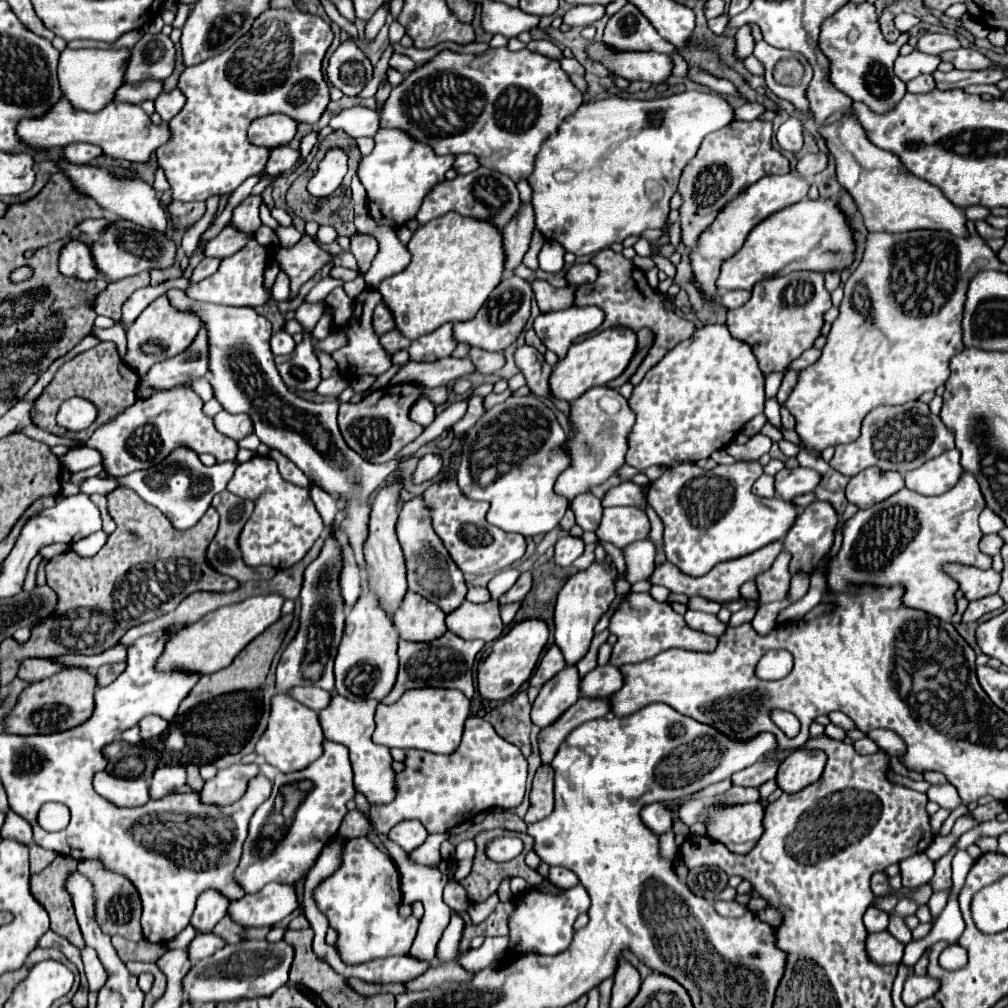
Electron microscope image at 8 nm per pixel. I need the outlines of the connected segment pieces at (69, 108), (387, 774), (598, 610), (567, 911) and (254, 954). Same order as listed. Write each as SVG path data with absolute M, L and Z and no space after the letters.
M68 100L58 102L44 118L24 118L18 126L18 134L22 142L34 148L64 148L74 142L96 144L104 150L106 156L122 158L130 162L148 162L150 156L170 140L168 124L152 124L148 114L138 104L128 102L110 102L100 112L84 112L76 110Z
M334 694L332 706L328 706L328 710L320 712L320 724L322 724L326 738L332 738L334 742L344 744L350 750L350 762L354 768L354 788L360 794L364 794L370 804L384 806L396 798L396 772L392 768L390 750L384 746L376 746L370 738L374 732L376 706L378 704L374 700L352 702L344 696Z
M606 558L606 564L594 562L588 570L578 572L572 576L564 588L558 594L556 610L554 610L554 642L560 648L564 662L568 666L576 666L588 652L592 636L594 636L594 626L600 620L600 616L608 610L612 600L616 598L614 592L614 580L616 580L616 568L612 564L612 558Z
M584 886L568 888L562 894L548 894L548 892L524 892L514 902L514 912L508 918L510 928L510 942L508 950L512 954L542 954L542 956L554 956L560 954L564 948L570 946L574 936L574 920L588 910L590 898L584 890Z
M242 940L228 944L214 956L200 960L184 978L184 994L190 1002L224 1002L238 998L270 996L288 982L288 972L294 960L294 948L286 942Z

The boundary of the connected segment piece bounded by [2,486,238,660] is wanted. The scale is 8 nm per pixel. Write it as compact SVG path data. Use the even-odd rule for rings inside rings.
M120 486L108 494L108 510L118 528L110 534L108 542L96 556L82 558L74 550L68 550L60 556L54 556L46 564L48 586L52 586L52 590L56 590L60 598L58 608L50 618L38 622L32 628L32 638L28 640L28 644L18 646L12 638L6 640L2 646L4 656L20 656L22 660L22 658L56 658L62 654L84 654L84 656L102 654L108 648L116 646L130 628L148 622L160 614L172 612L190 592L196 590L228 592L238 586L234 578L216 572L206 560L206 548L218 530L218 512L214 506L208 508L208 512L200 518L200 522L194 528L176 530L156 506L144 502L132 488ZM132 532L136 532L138 538L134 538Z

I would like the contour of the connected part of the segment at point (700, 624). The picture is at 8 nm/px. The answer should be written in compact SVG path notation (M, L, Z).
M688 610L684 614L684 620L686 620L686 624L690 628L708 632L708 634L712 634L716 638L726 630L726 624L722 624L716 616L710 616L710 614L704 614L704 612L696 612L696 610Z

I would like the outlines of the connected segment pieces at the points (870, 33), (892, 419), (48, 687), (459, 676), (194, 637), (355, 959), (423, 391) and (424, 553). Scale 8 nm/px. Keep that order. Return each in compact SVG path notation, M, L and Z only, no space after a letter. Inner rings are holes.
M848 2L836 14L824 20L818 46L830 60L830 82L852 100L864 102L870 110L882 114L892 110L892 106L896 106L896 102L900 102L900 98L906 94L906 84L892 70L898 50L906 38L908 34L902 34L898 42L886 42L880 32L874 4Z
M914 400L900 406L878 406L862 422L862 434L852 444L836 446L830 466L846 476L856 476L860 470L878 466L882 470L898 470L900 474L922 466L944 450L954 448L954 434L940 416L934 416L928 404Z
M68 668L60 670L50 678L34 682L28 686L6 718L6 732L10 734L54 734L76 728L84 724L94 712L94 690L98 682L96 676L84 668Z
M446 632L444 636L432 642L404 642L400 640L398 658L400 672L392 692L382 700L384 704L394 704L406 690L412 688L456 688L466 694L466 698L474 696L474 668L476 656L484 648L482 640L462 640L460 636Z
M260 594L246 598L238 604L222 606L192 626L184 628L180 634L174 634L168 642L164 654L160 656L158 670L200 670L200 674L212 674L226 668L240 650L244 650L256 636L260 636L270 624L274 624L282 614L284 598L280 594Z
M368 838L348 840L344 860L338 872L326 878L314 890L316 904L328 916L330 926L338 930L338 950L348 964L360 964L374 958L404 956L418 932L416 918L402 918L398 908L402 904L400 876L390 856L378 850Z
M404 382L404 384L392 384L384 390L370 392L360 404L342 404L338 414L340 432L346 440L346 444L358 452L366 462L382 464L390 458L394 458L408 442L418 438L424 432L424 426L410 420L410 410L420 398L428 398L434 406L446 404L450 394L450 388L438 386L438 388L426 388L416 382Z
M416 496L412 502L404 504L396 524L396 532L406 556L408 588L428 600L436 600L436 604L444 610L444 614L450 614L452 610L456 610L466 598L466 584L464 584L462 572L452 562L452 558L448 556L448 550L444 550L444 544L440 542L440 538L436 538L436 532L428 522L428 510L424 510L422 496Z

